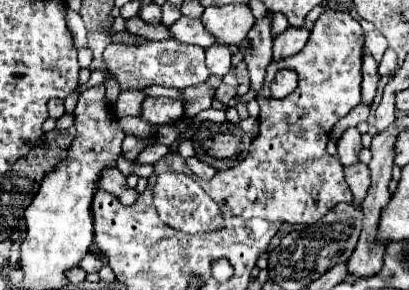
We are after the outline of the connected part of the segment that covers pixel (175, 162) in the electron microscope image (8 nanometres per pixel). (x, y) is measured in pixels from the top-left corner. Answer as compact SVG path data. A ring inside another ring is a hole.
M168 153L168 155L164 155L156 165L154 165L154 175L160 175L162 171L182 171L184 175L192 175L192 171L186 167L186 163L184 163L184 159L180 159L178 157L178 153Z

